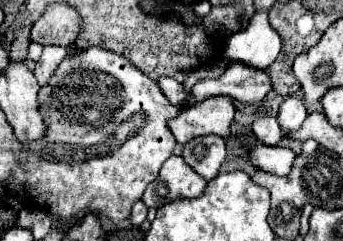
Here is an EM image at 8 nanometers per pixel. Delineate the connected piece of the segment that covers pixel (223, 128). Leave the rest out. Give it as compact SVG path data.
M208 97L192 107L186 107L178 117L168 121L168 129L176 137L178 145L188 143L196 135L220 135L230 137L230 123L234 119L234 105L230 97Z

